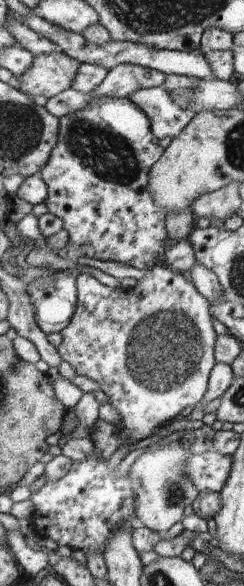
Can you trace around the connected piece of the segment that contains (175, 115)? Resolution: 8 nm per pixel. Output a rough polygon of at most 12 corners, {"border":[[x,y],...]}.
{"border":[[163,86],[130,99],[150,118],[154,135],[175,139],[196,116]]}

